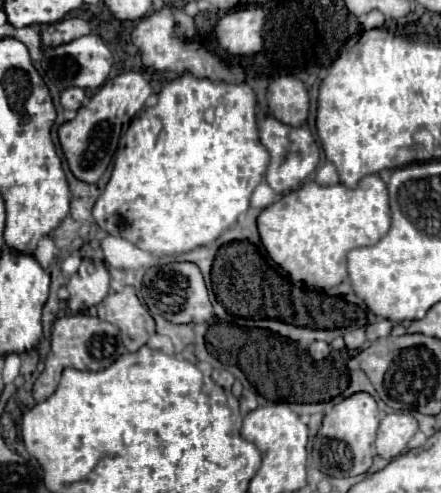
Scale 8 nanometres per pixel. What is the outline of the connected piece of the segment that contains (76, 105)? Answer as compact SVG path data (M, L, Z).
M67 88L61 92L61 106L65 110L79 110L85 100L85 92L81 88Z

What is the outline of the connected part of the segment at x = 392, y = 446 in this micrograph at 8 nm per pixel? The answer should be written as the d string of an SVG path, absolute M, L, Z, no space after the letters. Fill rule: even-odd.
M407 412L387 414L377 430L377 440L375 440L377 454L387 460L401 456L407 450L407 444L417 432L417 428L419 428L417 420Z

